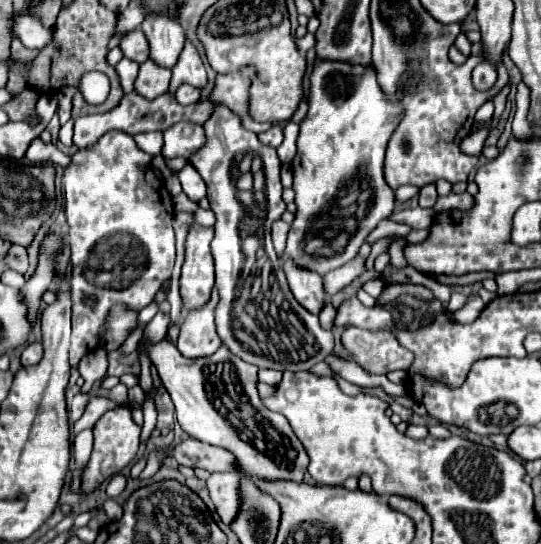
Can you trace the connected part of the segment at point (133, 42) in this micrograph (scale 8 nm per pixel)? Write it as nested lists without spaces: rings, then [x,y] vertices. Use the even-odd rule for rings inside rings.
[[[140,27],[126,33],[118,47],[122,49],[124,57],[128,57],[128,59],[132,59],[136,63],[144,63],[148,59],[148,41],[146,41],[144,33],[140,31]]]

